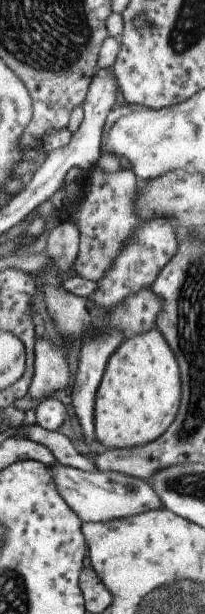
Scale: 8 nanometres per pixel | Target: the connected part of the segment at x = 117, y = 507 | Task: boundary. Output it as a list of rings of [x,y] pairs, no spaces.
[[[56,462],[46,466],[58,495],[82,522],[105,522],[164,508],[149,481],[107,471],[85,472]]]

